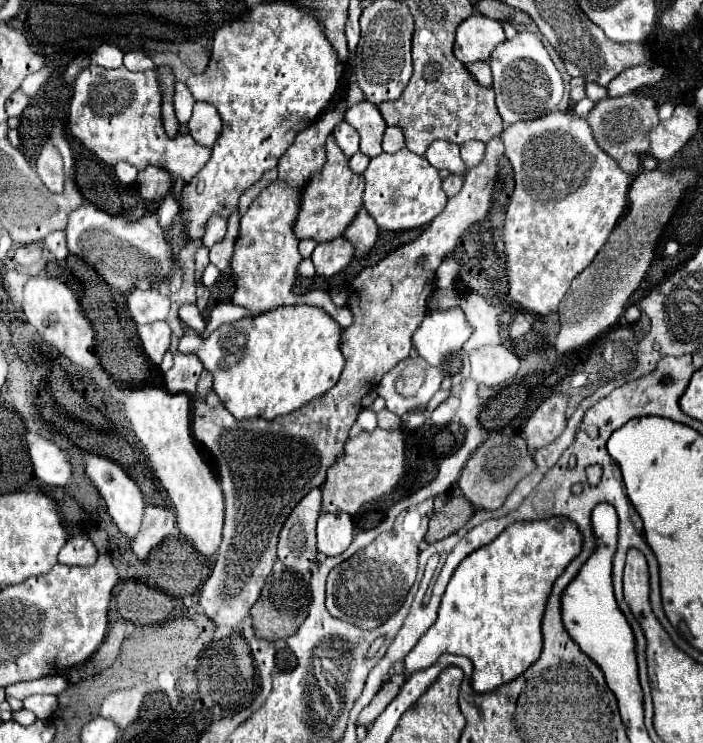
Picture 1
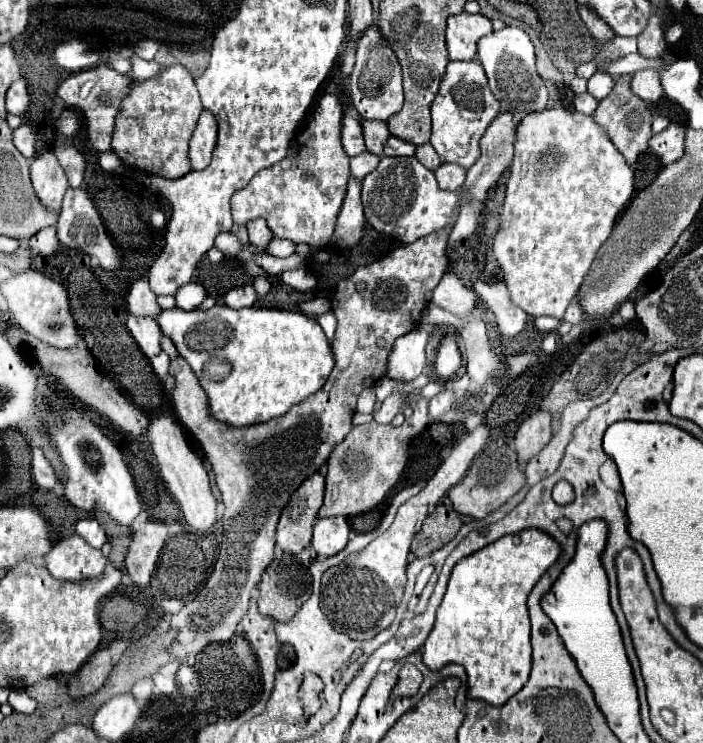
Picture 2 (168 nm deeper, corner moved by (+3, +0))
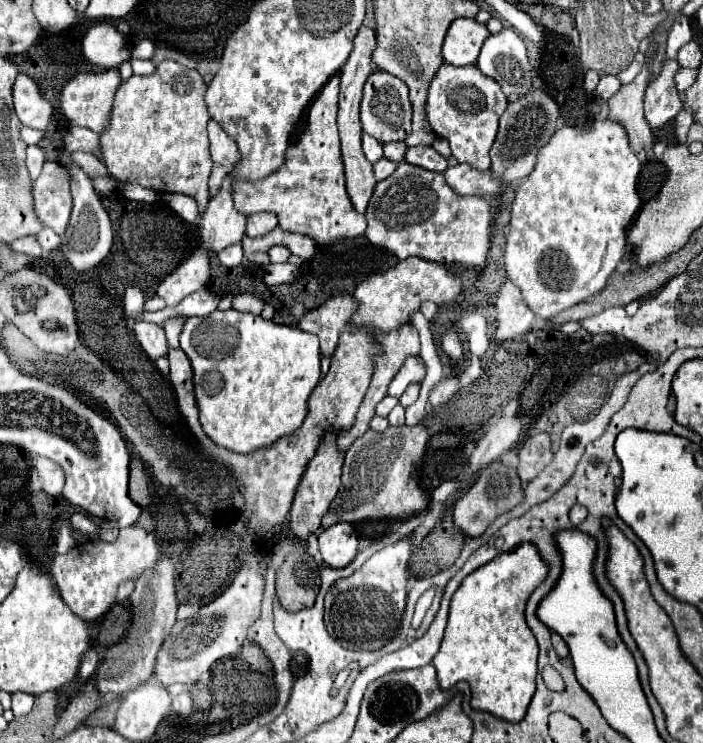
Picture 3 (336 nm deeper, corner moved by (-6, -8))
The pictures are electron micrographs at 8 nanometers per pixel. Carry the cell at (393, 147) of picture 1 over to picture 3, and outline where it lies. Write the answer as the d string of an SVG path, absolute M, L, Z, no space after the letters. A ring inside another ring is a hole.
M411 147L405 155L405 161L411 163L411 165L419 165L427 171L437 171L437 173L443 173L447 169L447 159L443 159L433 147Z

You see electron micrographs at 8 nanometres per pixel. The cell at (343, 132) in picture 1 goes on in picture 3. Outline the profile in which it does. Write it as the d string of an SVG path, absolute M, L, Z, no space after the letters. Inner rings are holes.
M363 133L363 153L371 163L377 163L379 159L383 159L383 145L375 137Z

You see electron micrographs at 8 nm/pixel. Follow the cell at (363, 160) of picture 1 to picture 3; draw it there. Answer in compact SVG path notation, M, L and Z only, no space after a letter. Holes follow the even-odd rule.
M383 157L381 161L377 161L375 165L373 165L373 169L375 169L375 179L377 181L383 181L383 179L387 179L393 171L395 171L395 163L393 161L389 161L387 157Z

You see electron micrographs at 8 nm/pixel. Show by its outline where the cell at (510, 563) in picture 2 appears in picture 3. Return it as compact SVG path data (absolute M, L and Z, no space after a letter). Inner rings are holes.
M521 543L463 579L451 599L445 637L433 659L443 691L457 681L467 681L473 709L487 711L509 723L519 723L525 717L535 695L537 641L525 623L523 611L531 591L545 577L547 565L539 557L537 547Z

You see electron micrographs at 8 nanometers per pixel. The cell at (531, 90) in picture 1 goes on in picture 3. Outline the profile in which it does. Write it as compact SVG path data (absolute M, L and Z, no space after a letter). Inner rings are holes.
M505 27L497 35L491 35L483 43L483 49L481 49L479 59L477 59L477 67L479 67L479 71L483 75L487 75L493 81L497 81L501 85L503 93L509 99L517 99L517 97L525 95L527 91L531 91L531 87L533 87L533 67L529 63L525 43L523 43L523 39L513 29Z

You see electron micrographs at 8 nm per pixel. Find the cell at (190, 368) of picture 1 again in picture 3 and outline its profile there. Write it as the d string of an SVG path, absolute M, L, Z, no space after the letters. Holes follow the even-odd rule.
M171 317L163 323L163 329L165 329L165 335L167 335L167 343L171 347L179 347L179 335L183 331L183 325L185 325L185 317Z

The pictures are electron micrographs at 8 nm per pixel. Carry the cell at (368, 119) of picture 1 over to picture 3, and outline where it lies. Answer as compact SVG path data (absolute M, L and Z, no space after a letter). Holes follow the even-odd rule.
M389 143L389 145L385 145L385 157L395 161L395 163L403 163L403 153L407 153L405 143Z

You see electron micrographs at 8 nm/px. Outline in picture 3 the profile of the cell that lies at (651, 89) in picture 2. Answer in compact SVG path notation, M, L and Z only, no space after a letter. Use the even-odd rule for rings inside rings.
M665 61L661 75L647 85L645 119L651 125L651 129L659 129L665 123L669 123L683 107L673 81L677 69L679 69L677 61Z

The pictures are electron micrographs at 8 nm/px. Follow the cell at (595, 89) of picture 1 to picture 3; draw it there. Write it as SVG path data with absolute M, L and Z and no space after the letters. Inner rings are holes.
M603 75L601 77L601 81L599 81L599 85L597 85L597 89L595 89L595 93L601 97L601 99L609 99L609 97L613 97L617 91L619 91L619 87L621 87L621 81L613 75Z

